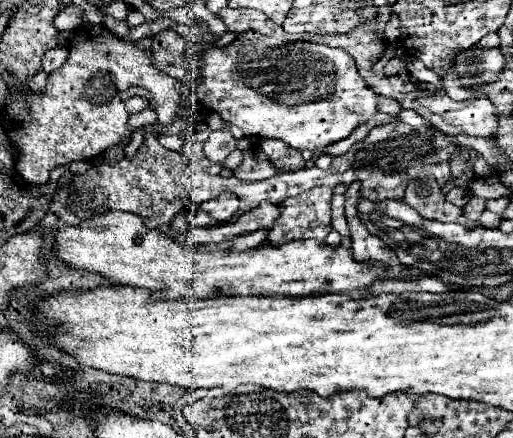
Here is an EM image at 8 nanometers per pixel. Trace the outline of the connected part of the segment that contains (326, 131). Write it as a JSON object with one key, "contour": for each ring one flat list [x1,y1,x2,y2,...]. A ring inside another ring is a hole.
{"contour":[[257,32,239,34,229,46,211,46,203,50,203,66,199,70,201,82,195,88,197,98,209,112,217,112,225,122,243,130,245,136,279,138,297,150,325,150,327,146,347,138,357,126,373,118,377,110,377,94,363,84,355,60,339,48,329,48,313,42,267,42]]}

